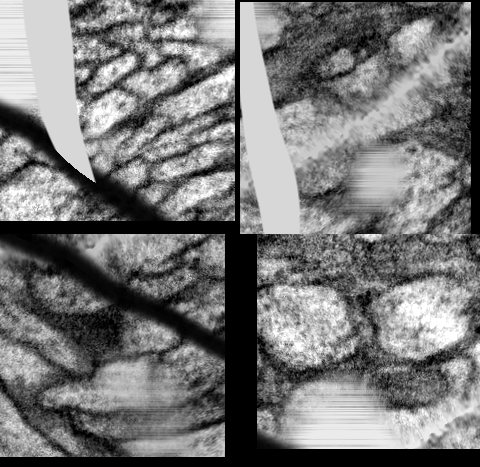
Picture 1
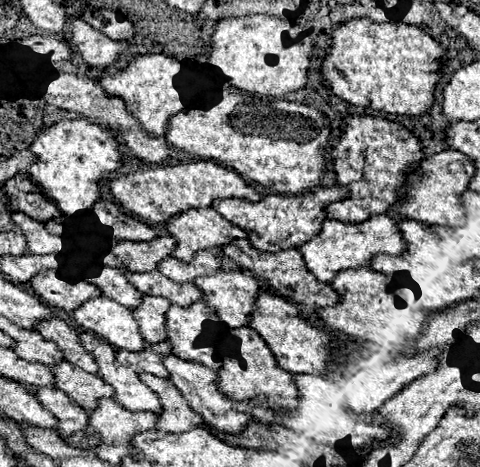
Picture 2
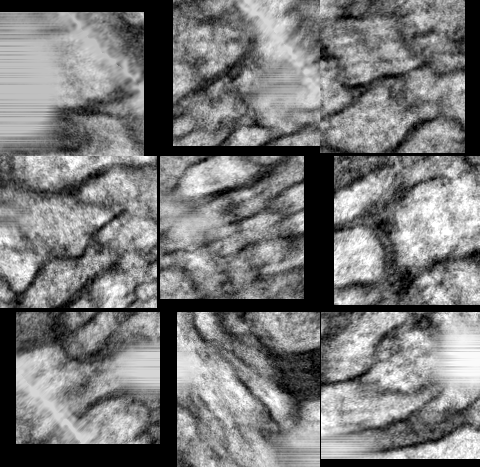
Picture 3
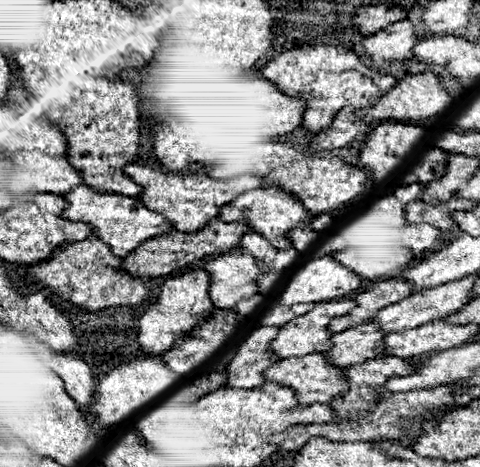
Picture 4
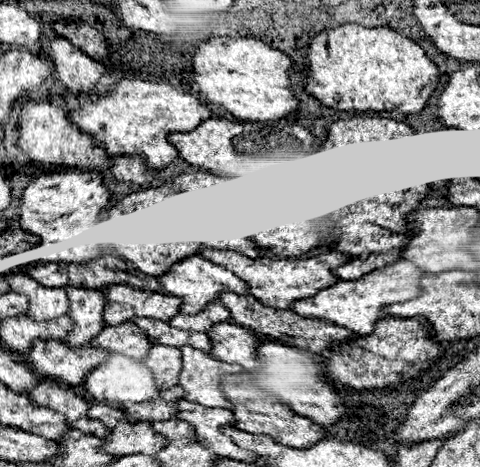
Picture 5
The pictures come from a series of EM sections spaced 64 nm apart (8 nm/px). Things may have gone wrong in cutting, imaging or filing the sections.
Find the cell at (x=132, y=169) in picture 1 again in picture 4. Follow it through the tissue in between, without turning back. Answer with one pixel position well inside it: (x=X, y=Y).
(x=360, y=343)

